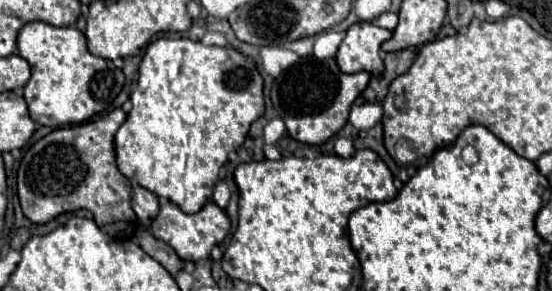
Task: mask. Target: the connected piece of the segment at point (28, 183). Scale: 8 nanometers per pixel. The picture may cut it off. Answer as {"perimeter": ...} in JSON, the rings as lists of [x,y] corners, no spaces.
{"perimeter":[[[115,108],[115,110],[111,110],[109,114],[105,114],[97,120],[57,128],[51,134],[47,134],[45,138],[41,138],[39,142],[35,142],[27,150],[27,154],[23,156],[21,166],[17,170],[17,194],[19,194],[19,200],[21,200],[23,214],[31,222],[45,224],[59,214],[73,212],[73,210],[79,210],[79,208],[93,212],[95,222],[99,226],[109,224],[109,222],[117,222],[117,220],[137,222],[137,216],[131,210],[131,180],[125,178],[119,172],[117,162],[115,162],[115,146],[113,146],[115,132],[125,122],[125,118],[127,118],[127,114],[121,108]]]}

